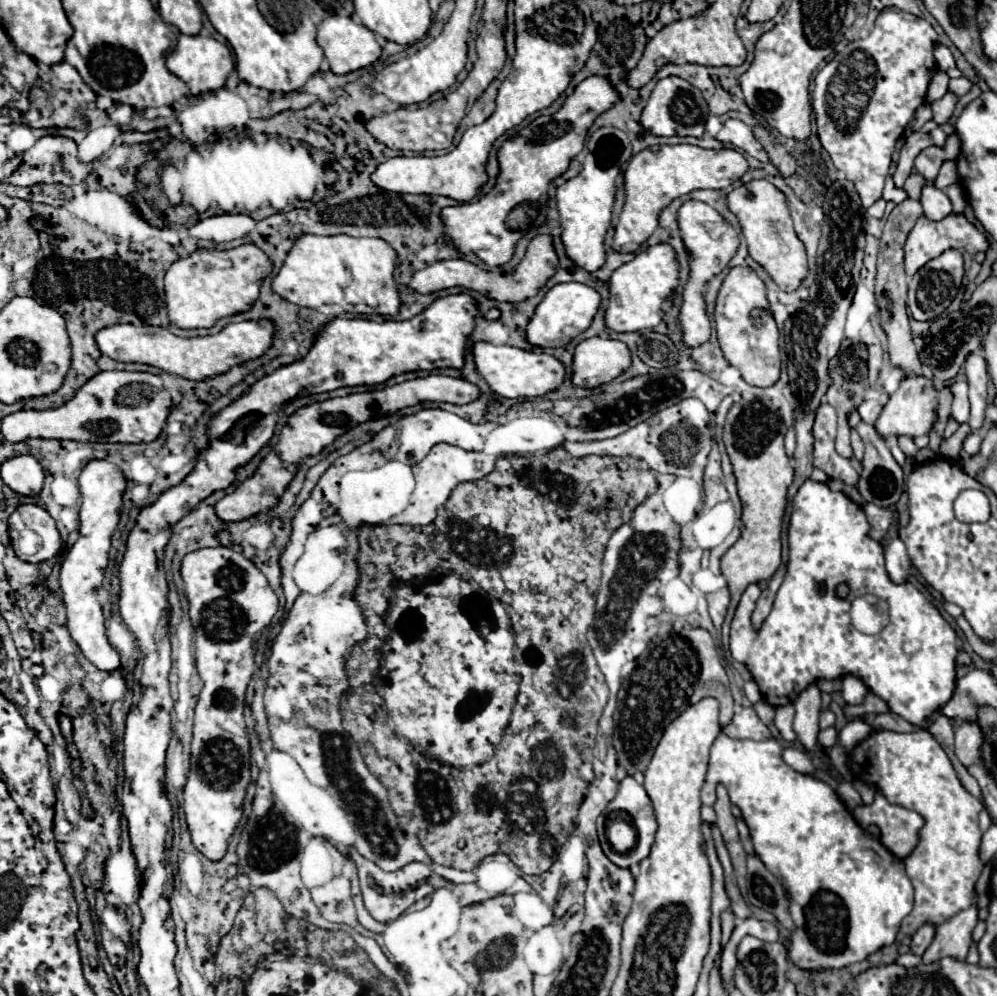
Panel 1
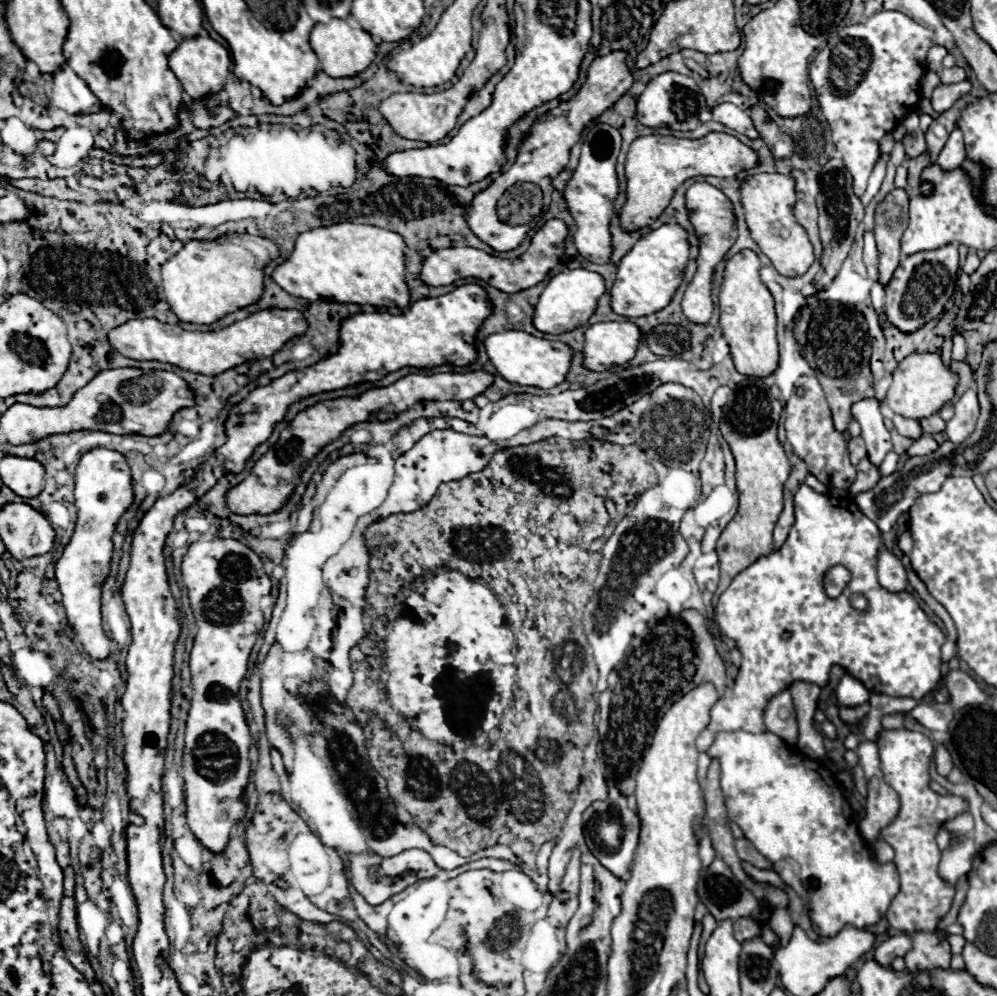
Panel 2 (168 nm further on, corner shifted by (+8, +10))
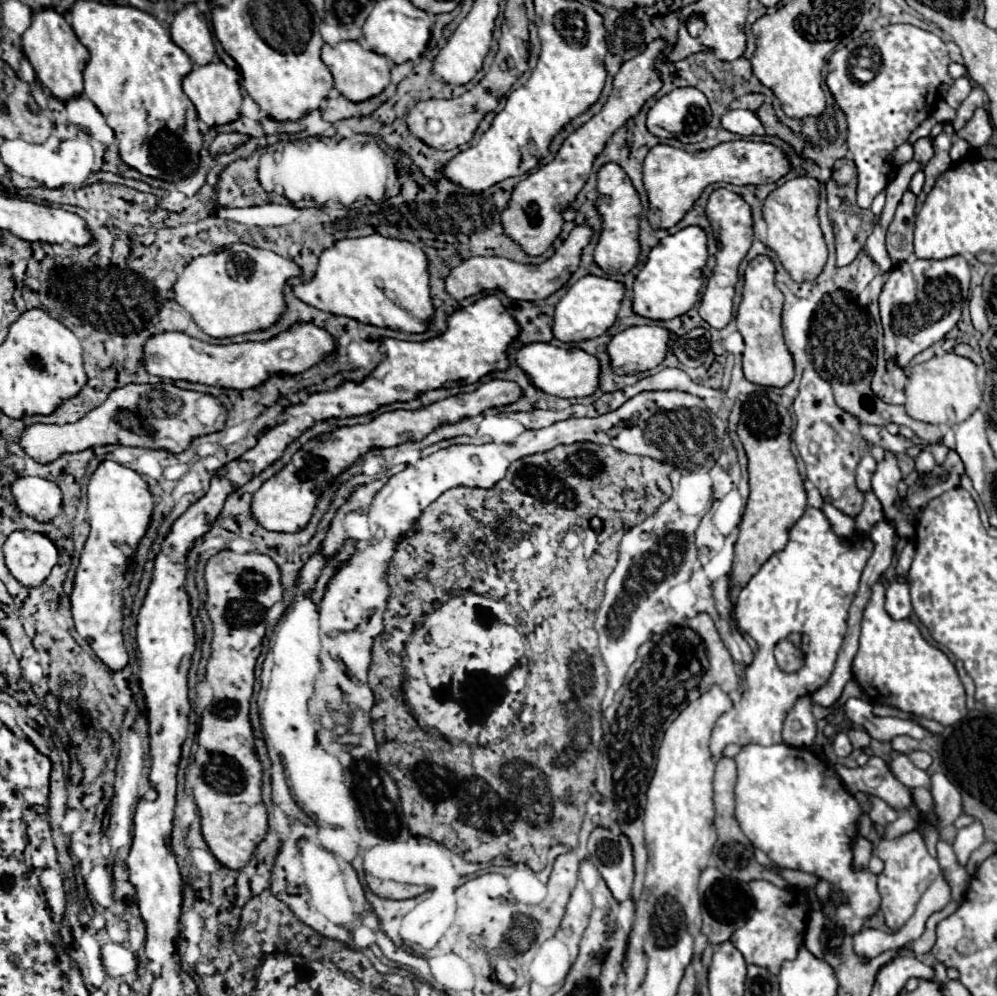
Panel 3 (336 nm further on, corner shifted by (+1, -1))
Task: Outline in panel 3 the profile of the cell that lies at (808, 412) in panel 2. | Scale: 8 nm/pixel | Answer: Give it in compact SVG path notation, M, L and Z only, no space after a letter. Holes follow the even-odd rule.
M807 369L803 373L799 395L793 403L793 409L797 425L795 431L791 433L791 439L801 459L805 461L807 479L819 489L823 501L855 517L863 505L863 493L855 483L855 469L859 459L863 457L861 451L863 437L859 433L859 421L835 405L829 383L823 381L813 369Z

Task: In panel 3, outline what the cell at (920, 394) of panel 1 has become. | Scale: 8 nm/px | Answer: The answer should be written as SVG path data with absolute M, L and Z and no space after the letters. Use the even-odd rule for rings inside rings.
M945 353L919 363L911 369L909 383L905 387L905 411L917 421L933 425L957 425L965 421L981 403L981 391L977 387L977 367L965 357Z

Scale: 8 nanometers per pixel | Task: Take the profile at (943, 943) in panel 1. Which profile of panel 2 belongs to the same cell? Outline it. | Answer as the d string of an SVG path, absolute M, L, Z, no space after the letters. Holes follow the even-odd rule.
M918 932L914 936L914 948L904 956L906 970L916 974L922 970L950 968L950 946L944 940L944 932Z

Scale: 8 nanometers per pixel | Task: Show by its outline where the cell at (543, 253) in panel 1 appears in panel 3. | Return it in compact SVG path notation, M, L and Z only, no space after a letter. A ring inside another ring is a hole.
M585 225L575 227L563 239L563 243L555 251L555 255L541 265L523 265L523 263L509 261L505 257L471 257L471 259L465 259L455 269L451 269L451 273L445 277L445 291L453 299L465 299L465 297L471 297L471 295L477 295L483 291L493 291L493 289L499 289L509 299L517 299L517 301L545 299L551 293L555 293L557 289L561 289L567 283L567 279L571 277L571 273L579 267L581 249L589 243L589 239L591 239L589 227L585 227Z

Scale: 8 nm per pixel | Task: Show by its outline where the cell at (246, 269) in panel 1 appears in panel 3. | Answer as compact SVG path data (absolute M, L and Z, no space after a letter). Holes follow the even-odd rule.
M235 243L231 245L231 251L221 249L221 251L191 259L183 269L183 273L179 275L173 291L175 291L175 301L193 317L197 327L207 335L221 339L221 337L233 337L233 335L271 327L285 311L283 285L287 283L289 277L297 277L297 275L301 275L301 269L291 259L285 259L273 251L257 249L245 243Z

